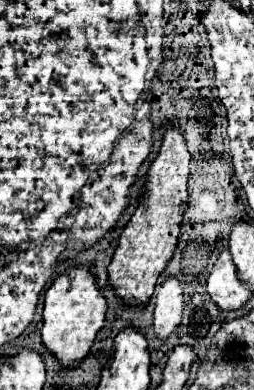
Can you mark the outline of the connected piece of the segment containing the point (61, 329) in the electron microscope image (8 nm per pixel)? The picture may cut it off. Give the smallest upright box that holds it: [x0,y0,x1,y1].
[42,265,108,367]

